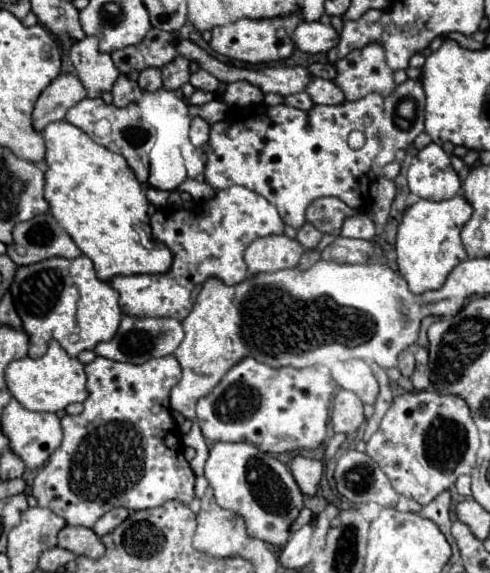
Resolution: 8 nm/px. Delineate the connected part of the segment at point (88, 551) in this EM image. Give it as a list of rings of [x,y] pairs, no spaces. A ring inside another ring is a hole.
[[[63,527],[59,533],[59,547],[73,551],[75,555],[85,557],[101,557],[105,553],[105,547],[99,539],[99,535],[89,527]]]

